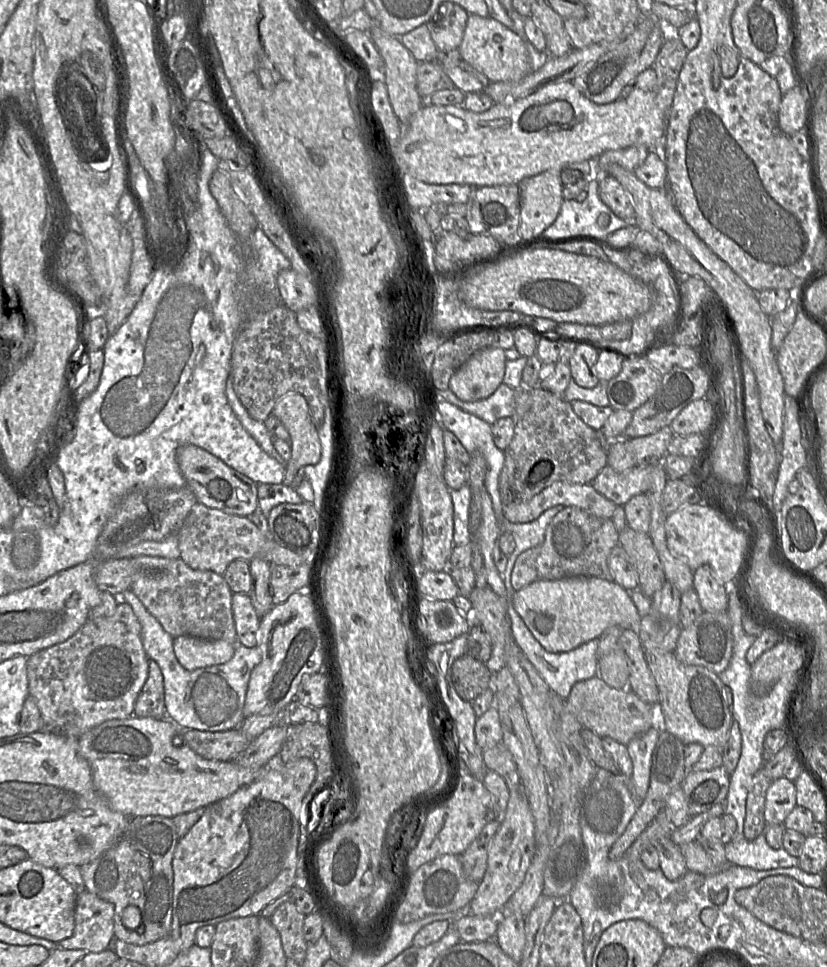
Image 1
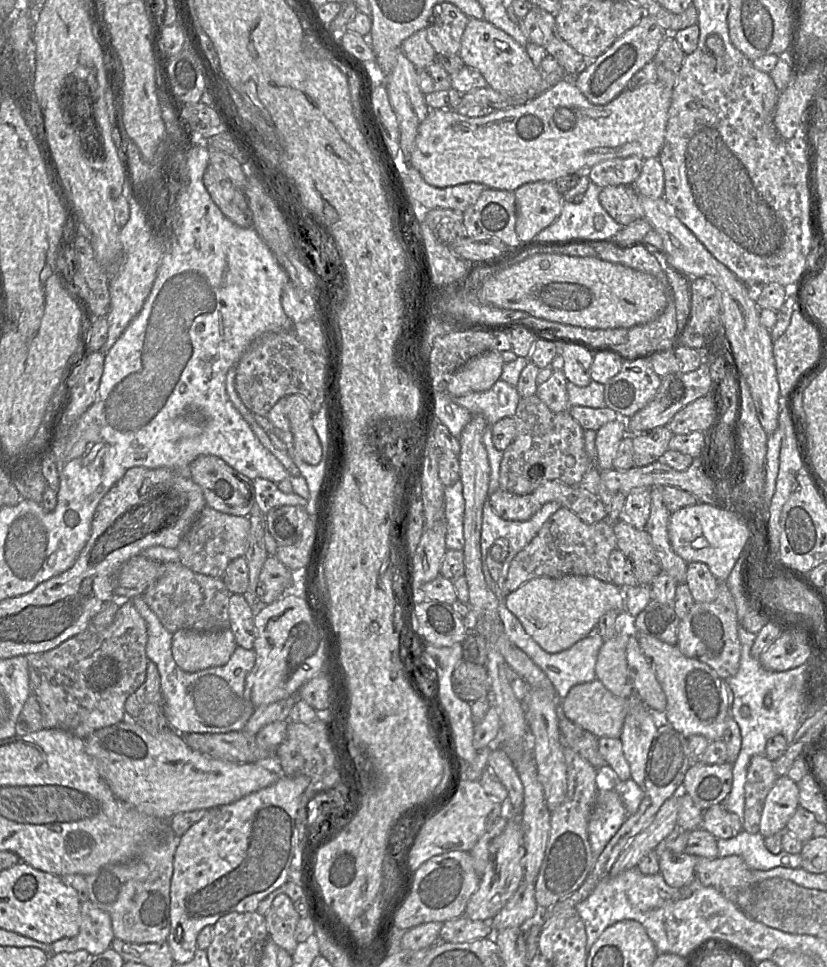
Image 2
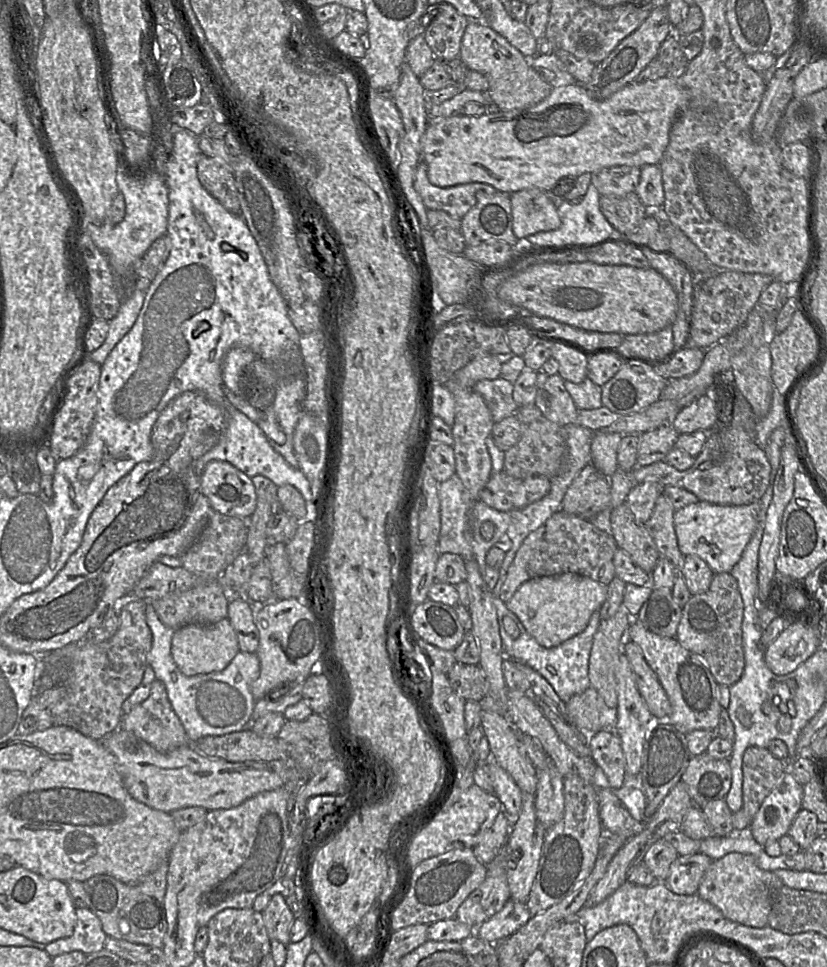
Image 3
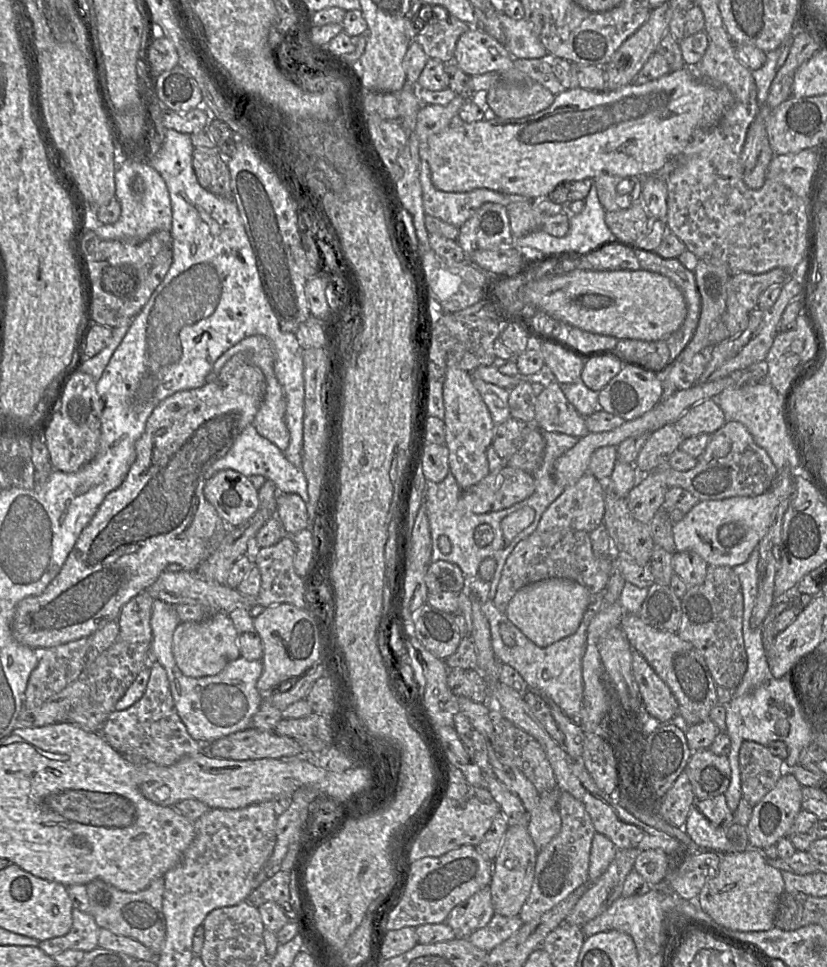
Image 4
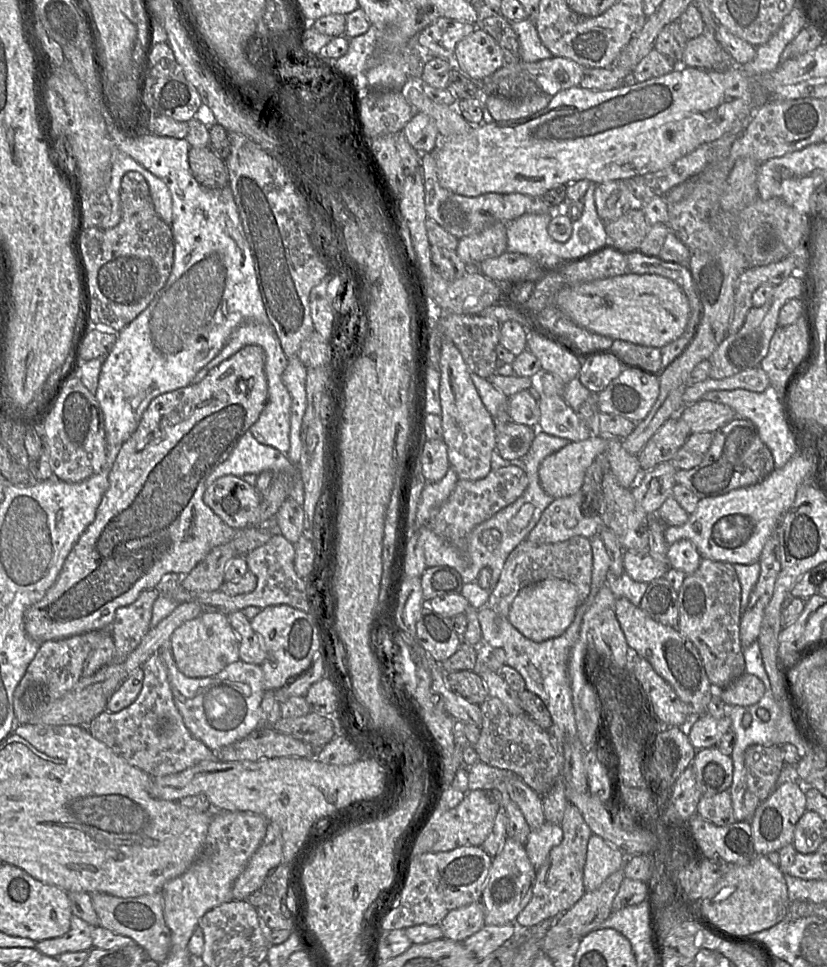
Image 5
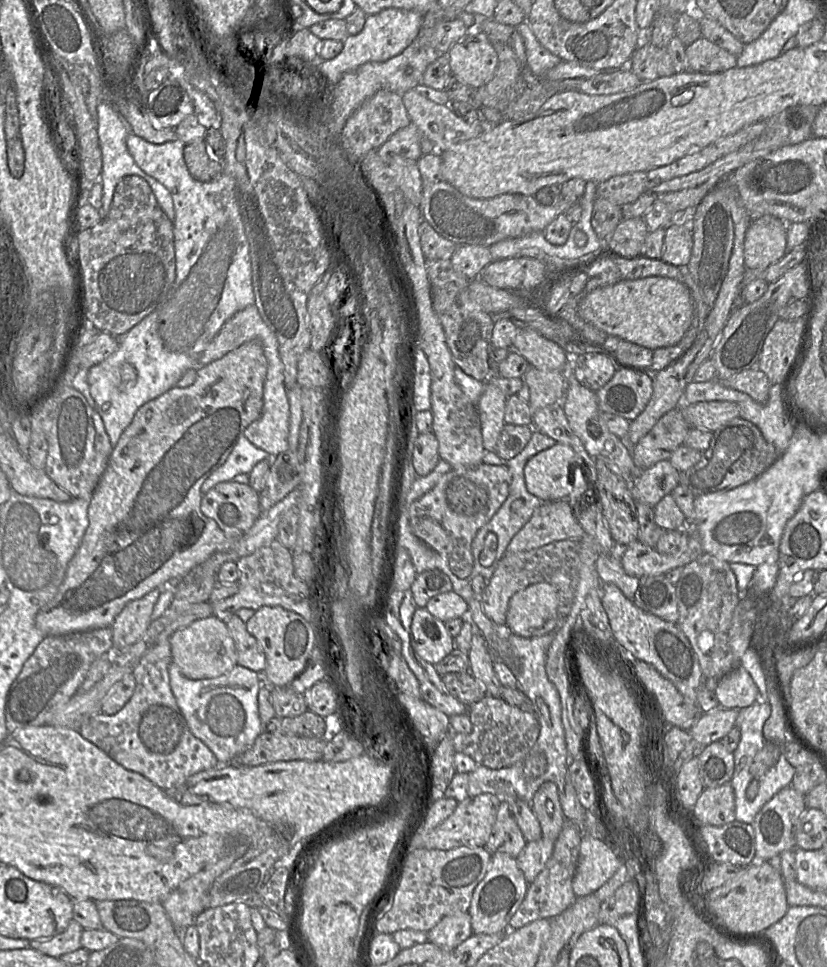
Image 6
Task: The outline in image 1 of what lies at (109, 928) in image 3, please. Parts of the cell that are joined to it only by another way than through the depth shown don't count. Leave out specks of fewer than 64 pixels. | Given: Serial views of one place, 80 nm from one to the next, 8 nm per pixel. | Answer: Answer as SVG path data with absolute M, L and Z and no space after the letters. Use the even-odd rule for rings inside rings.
M146 816L146 817L130 817L128 825L120 838L117 840L117 842L108 850L106 850L104 853L102 853L97 859L94 861L87 863L80 868L83 881L86 887L86 890L99 898L110 902L114 905L114 917L113 917L113 925L114 925L114 938L117 938L119 940L122 940L126 943L133 944L133 945L146 945L152 942L155 942L157 940L160 940L164 937L167 937L170 935L171 932L171 925L172 925L172 911L173 911L173 882L174 882L174 874L173 874L173 856L175 849L179 842L179 836L176 833L175 825L173 823L173 820L169 817L163 817L163 816ZM127 906L136 906L140 912L142 917L142 923L137 928L137 930L130 930L126 928L122 923L122 912Z

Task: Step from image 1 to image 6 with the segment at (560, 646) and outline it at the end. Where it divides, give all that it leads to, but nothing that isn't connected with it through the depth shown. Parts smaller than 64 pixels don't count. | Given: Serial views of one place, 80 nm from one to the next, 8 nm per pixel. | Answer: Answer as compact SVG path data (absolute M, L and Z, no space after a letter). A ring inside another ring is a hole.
M547 582L532 584L512 596L506 625L525 638L558 631L565 620L556 620L559 596L557 588Z

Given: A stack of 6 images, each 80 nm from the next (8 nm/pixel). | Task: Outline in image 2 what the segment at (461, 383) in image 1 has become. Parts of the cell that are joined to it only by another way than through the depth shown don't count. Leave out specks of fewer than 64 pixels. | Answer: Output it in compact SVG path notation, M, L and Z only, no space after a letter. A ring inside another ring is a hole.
M492 349L473 357L454 373L448 394L464 396L490 389L501 378L504 363L501 352Z

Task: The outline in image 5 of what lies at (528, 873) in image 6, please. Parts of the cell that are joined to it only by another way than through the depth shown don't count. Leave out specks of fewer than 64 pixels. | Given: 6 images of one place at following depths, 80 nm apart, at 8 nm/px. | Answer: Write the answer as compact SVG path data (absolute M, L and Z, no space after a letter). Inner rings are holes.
M545 822L535 830L531 830L525 844L525 850L531 864L538 869L546 860L551 849L562 840L563 832L560 824Z

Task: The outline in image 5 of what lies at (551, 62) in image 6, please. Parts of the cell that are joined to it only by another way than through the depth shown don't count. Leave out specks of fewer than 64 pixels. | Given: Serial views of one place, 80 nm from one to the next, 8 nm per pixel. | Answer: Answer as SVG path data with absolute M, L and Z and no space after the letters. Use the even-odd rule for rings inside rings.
M527 18L510 22L519 41L519 54L524 62L537 62L553 57L541 42L535 25Z

